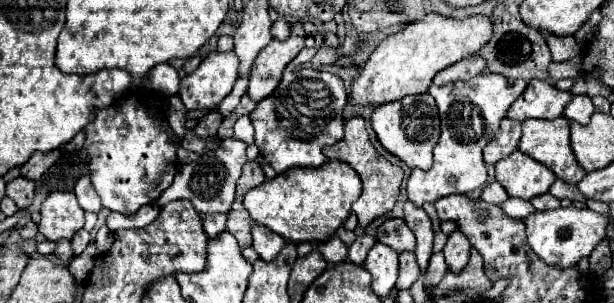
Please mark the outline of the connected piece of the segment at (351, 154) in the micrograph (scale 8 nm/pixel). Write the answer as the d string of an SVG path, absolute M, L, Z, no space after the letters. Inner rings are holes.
M354 116L350 120L346 120L344 138L340 142L324 148L324 156L330 160L342 160L358 172L358 176L364 184L364 190L362 190L360 198L352 204L352 210L356 212L360 226L368 226L374 218L384 216L386 212L390 212L394 208L396 198L398 198L398 190L400 190L400 182L402 182L402 168L390 164L384 156L380 156L374 150L372 142L368 138L368 132L366 132L366 122L362 116Z

